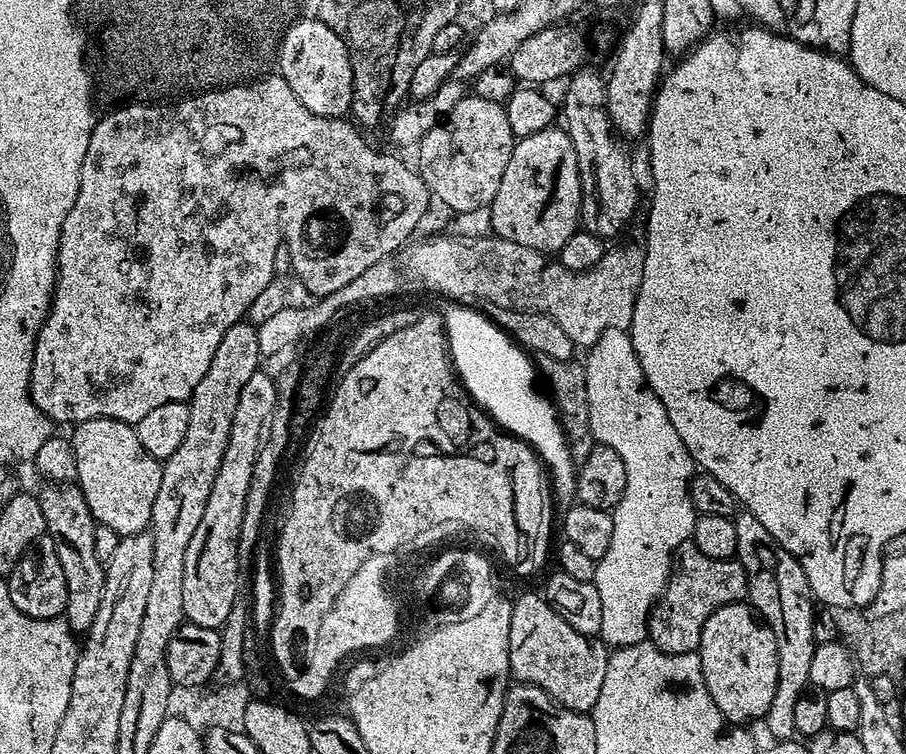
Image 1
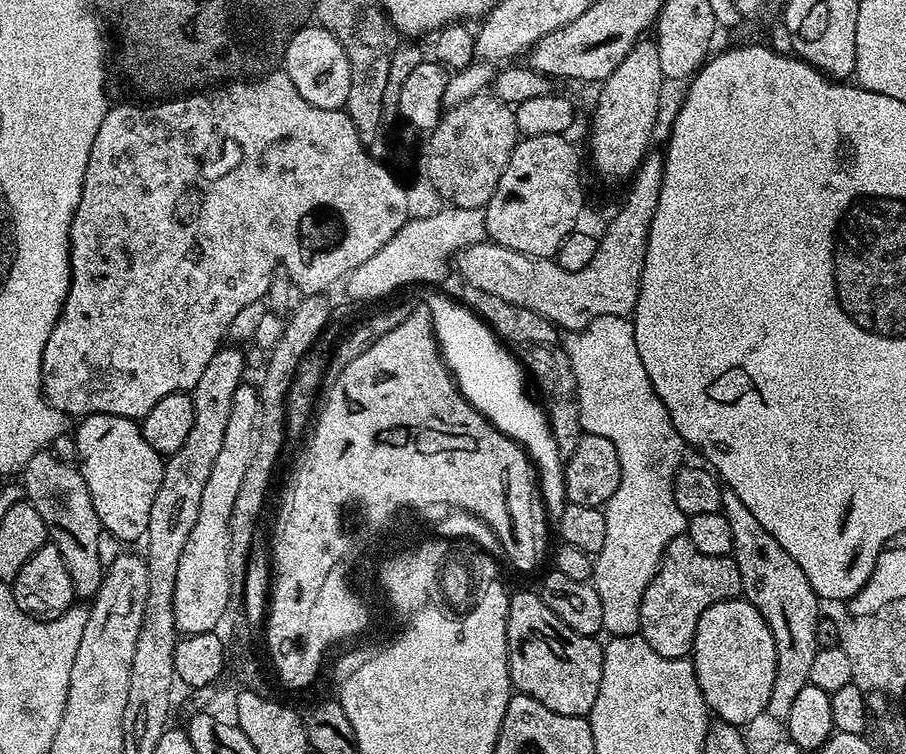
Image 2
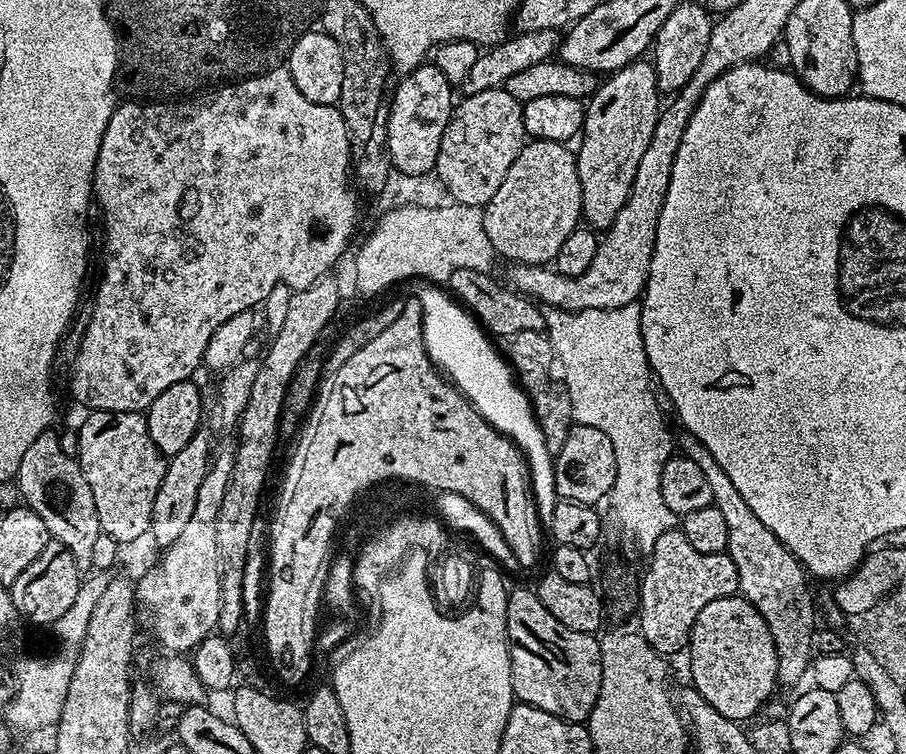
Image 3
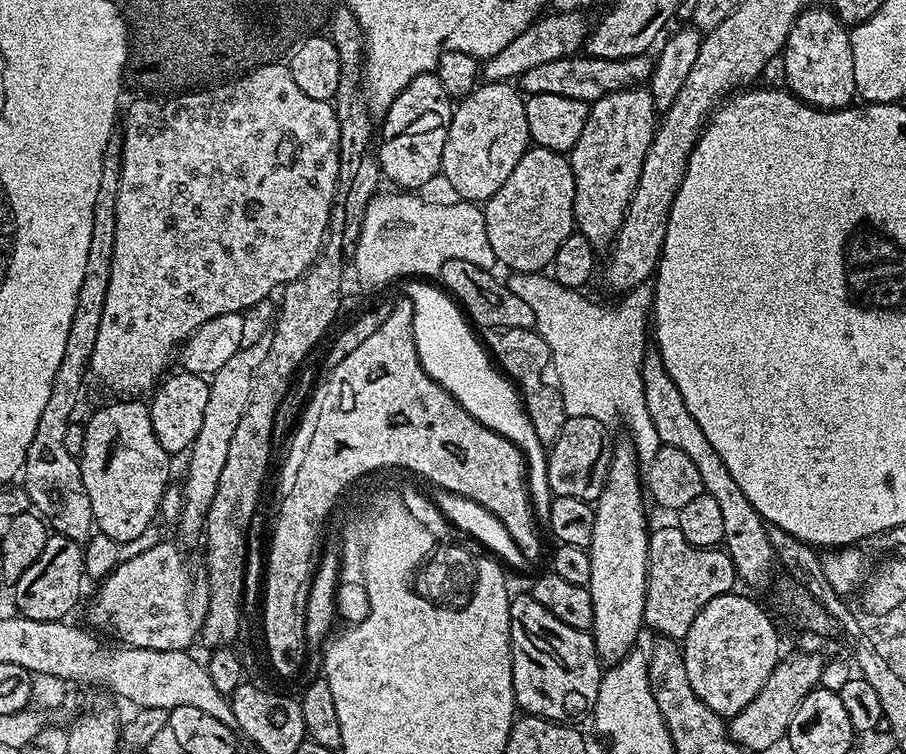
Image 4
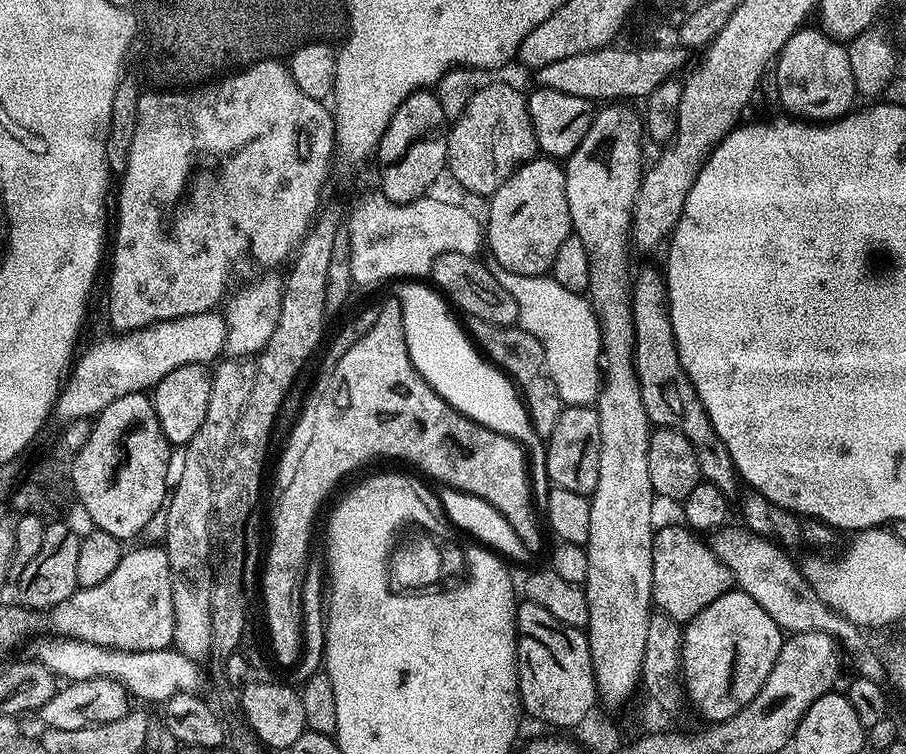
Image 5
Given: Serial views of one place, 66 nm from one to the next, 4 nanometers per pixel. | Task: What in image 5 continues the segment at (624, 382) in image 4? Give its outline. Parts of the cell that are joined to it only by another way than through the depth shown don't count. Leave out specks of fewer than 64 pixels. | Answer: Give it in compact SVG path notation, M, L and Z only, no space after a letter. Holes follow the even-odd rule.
M493 263L491 265L494 278L506 290L510 290L510 298L518 302L520 311L519 327L525 328L544 347L544 366L552 385L558 390L560 400L566 406L574 404L587 404L589 406L597 403L602 389L602 347L600 341L600 322L597 320L591 303L581 293L566 290L566 286L558 286L558 282L551 275L523 276L506 270L502 265Z

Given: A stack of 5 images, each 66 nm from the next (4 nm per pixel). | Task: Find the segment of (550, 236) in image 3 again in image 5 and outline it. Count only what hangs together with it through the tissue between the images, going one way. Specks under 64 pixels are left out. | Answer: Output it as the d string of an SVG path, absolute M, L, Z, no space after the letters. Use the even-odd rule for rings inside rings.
M552 158L528 160L498 186L487 204L486 248L492 251L491 259L514 274L545 275L562 242L573 235L563 167Z

